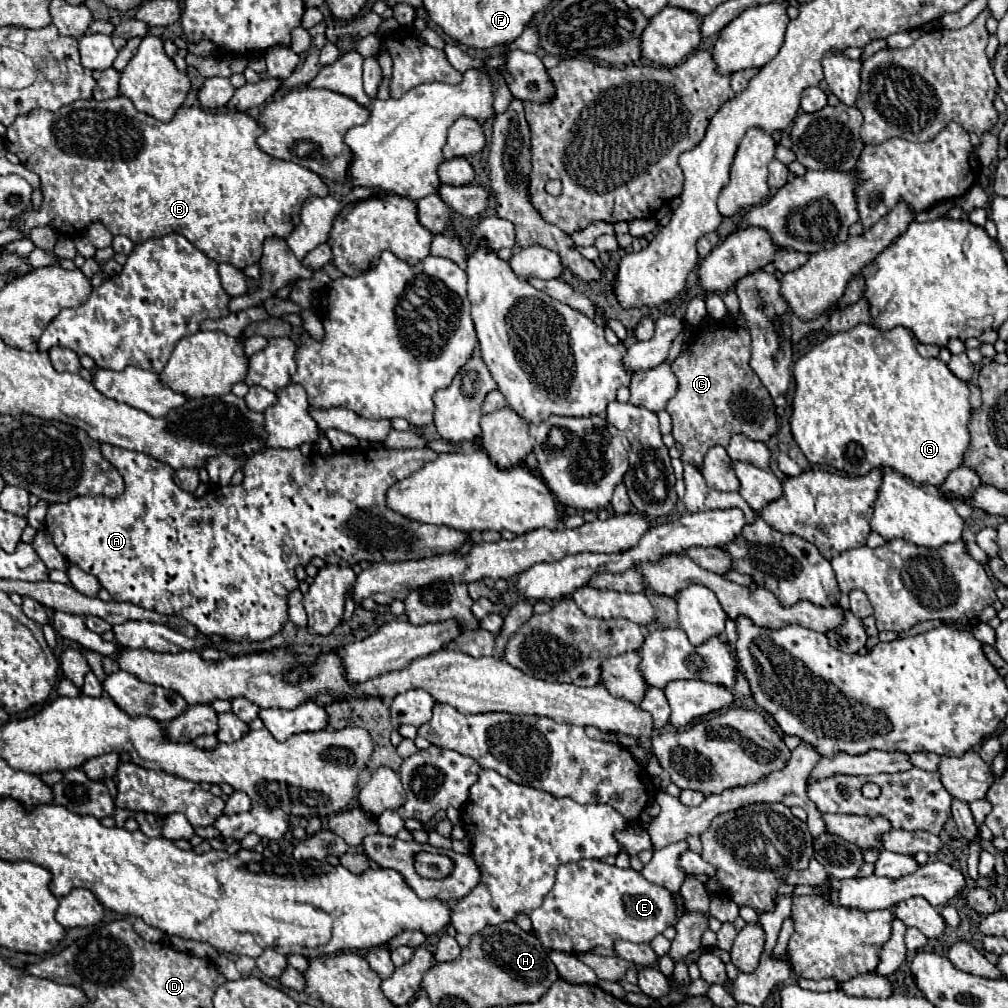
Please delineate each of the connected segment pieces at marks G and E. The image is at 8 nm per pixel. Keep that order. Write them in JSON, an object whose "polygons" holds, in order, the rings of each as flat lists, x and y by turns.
{"polygons":[[[859,324,847,332,837,332,831,334,829,338,825,338,823,342,819,342,817,346,813,346,807,354,803,354,795,366,793,366,793,376,795,376,795,394,793,394,793,406,791,406,791,434,795,438,795,442,799,444,801,452,805,454,805,458,813,464,825,464,825,466,833,466,841,472,847,472,849,476,865,476,869,474,873,468,893,468,895,472,907,476,911,482,915,484,931,484,931,486,941,486,945,476,955,470,957,466,961,466,963,460,963,452,969,446,969,432,967,432,967,422,971,416,971,404,969,404,969,388,963,380,959,380,941,360,937,358,923,358,919,356,915,344,913,344,913,336,909,330,905,330,903,326,893,328,891,332,879,332,875,328,871,328,869,324]],[[577,860,561,864,553,890,543,904,531,912,533,934,549,952,591,952,595,946,613,948,617,940,651,942,665,928,679,922,681,900,673,900,673,892,657,886,633,868,617,868,603,860]]]}

